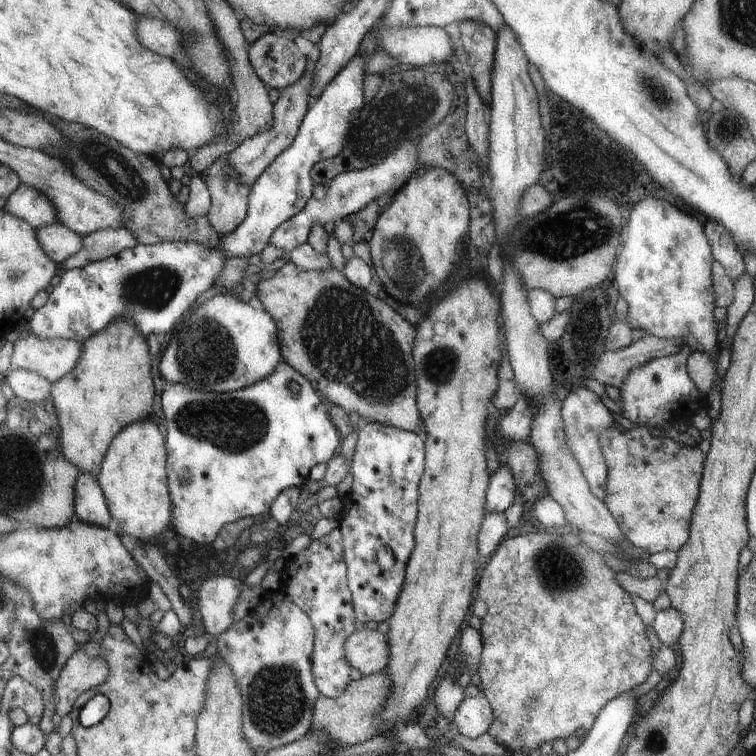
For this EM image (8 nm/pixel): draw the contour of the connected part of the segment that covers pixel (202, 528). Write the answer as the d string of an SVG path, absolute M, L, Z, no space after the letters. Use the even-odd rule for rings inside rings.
M286 362L280 363L270 376L236 391L194 392L180 384L168 384L162 394L162 410L168 426L168 489L175 507L172 510L175 534L194 543L211 544L222 526L268 513L282 490L302 489L309 480L310 468L332 459L340 446L340 434L314 387L306 375ZM292 380L300 384L296 394L288 386Z

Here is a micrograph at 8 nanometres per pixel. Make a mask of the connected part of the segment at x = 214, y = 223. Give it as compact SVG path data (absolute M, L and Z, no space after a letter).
M226 155L214 160L201 176L206 176L205 184L211 195L211 208L206 218L218 235L228 236L239 229L247 217L251 187L240 182L240 176L234 172Z

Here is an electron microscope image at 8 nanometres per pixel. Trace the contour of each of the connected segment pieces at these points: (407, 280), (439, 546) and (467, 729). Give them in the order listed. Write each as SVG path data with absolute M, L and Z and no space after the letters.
M442 168L423 170L408 179L404 186L397 190L392 202L376 220L376 225L371 230L374 236L369 242L374 270L390 296L404 304L418 306L426 296L430 296L438 288L438 284L446 280L446 276L460 260L460 252L466 246L464 242L470 228L468 204L470 200L467 199L463 186L450 172Z
M470 278L470 280L464 280L460 282L446 298L438 300L426 318L422 318L416 326L416 379L420 380L418 386L420 386L420 412L424 414L424 428L428 430L426 432L428 438L427 454L426 454L426 469L424 470L423 480L420 482L420 508L419 508L419 520L416 522L415 536L416 546L414 553L411 555L411 559L407 565L406 581L404 582L404 590L400 592L399 601L396 602L395 613L392 614L390 622L388 622L390 628L386 638L388 638L388 650L390 650L391 657L388 658L388 666L384 666L382 674L386 674L390 678L390 694L388 698L384 700L384 706L380 708L378 712L378 735L388 736L392 732L396 732L397 726L406 726L416 714L418 710L422 708L420 704L424 702L424 698L428 696L428 688L430 688L430 682L436 678L436 672L438 668L442 666L444 658L446 658L446 650L450 648L456 632L460 630L460 624L464 622L466 618L466 612L472 604L472 590L476 586L476 558L478 558L479 542L476 542L476 536L478 530L480 530L480 522L484 518L484 498L486 498L486 490L488 490L488 468L486 468L486 416L488 416L488 402L494 398L496 390L498 390L498 364L500 364L500 358L502 358L502 350L504 350L504 344L500 340L500 326L498 326L498 314L500 314L500 300L498 296L494 294L494 290L490 290L490 286L482 280L482 278Z
M481 692L478 696L465 698L454 714L453 730L467 738L476 739L490 729L494 719L491 705Z

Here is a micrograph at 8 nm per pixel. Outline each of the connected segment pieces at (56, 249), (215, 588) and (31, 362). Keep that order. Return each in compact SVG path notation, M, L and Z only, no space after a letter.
M56 222L44 229L38 229L38 234L44 250L60 265L84 248L84 235L62 223Z
M212 576L204 578L198 590L198 609L205 624L205 631L214 640L224 630L228 630L232 622L232 608L242 590L242 582L228 576Z
M27 334L15 342L11 371L26 368L42 374L52 383L59 382L76 370L84 358L83 340L40 338Z

